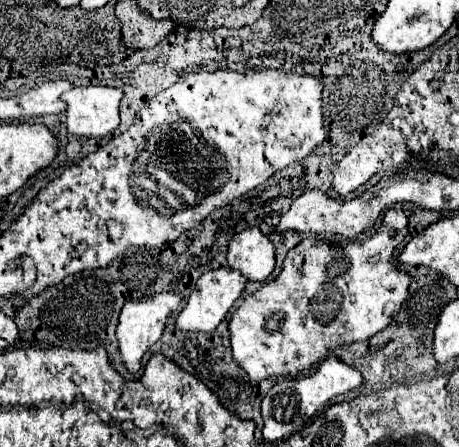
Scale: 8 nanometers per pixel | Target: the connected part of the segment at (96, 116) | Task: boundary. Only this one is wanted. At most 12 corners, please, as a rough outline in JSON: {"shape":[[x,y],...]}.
{"shape":[[76,86],[62,96],[72,136],[118,124],[120,88]]}

